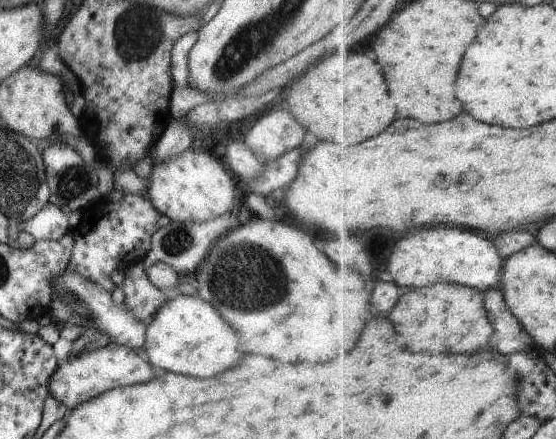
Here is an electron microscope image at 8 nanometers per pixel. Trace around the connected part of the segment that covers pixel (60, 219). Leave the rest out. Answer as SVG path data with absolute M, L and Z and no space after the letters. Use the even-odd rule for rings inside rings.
M50 203L36 213L34 218L25 219L21 223L22 231L36 237L36 240L56 240L71 231L68 216L58 205Z

